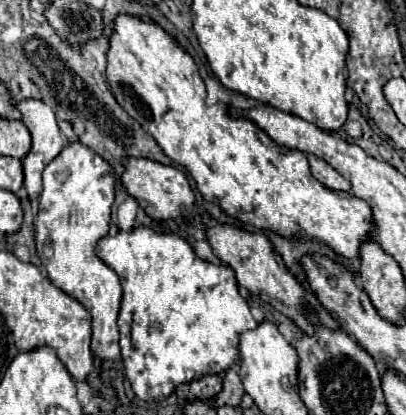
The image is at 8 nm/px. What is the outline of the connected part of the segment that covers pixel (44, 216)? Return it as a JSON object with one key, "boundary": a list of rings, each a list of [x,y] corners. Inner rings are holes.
{"boundary":[[[79,140],[69,142],[43,170],[43,192],[39,196],[39,206],[35,216],[35,244],[37,244],[37,256],[41,258],[49,280],[59,290],[67,292],[71,298],[81,302],[91,312],[93,354],[109,360],[119,360],[121,356],[119,356],[117,316],[119,316],[119,304],[121,304],[121,282],[119,282],[119,276],[95,254],[95,244],[109,234],[113,202],[115,202],[115,174],[111,166],[107,166],[107,162],[99,158],[99,154],[95,154],[89,146],[81,144]]]}

